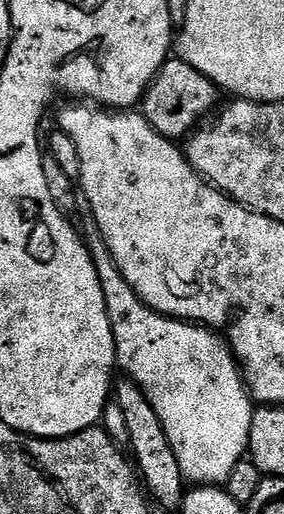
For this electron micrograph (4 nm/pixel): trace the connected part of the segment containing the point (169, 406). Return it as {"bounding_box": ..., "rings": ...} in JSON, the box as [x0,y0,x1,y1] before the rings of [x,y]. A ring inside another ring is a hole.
{"bounding_box":[73,196,256,483],"rings":[[[81,196],[75,197],[73,213],[78,214],[77,229],[84,235],[85,244],[94,261],[96,276],[100,276],[100,288],[104,288],[104,304],[108,304],[108,320],[112,324],[112,336],[115,337],[117,369],[121,373],[123,370],[126,373],[123,375],[136,383],[144,396],[148,396],[148,404],[156,408],[156,416],[160,416],[160,424],[164,424],[164,432],[168,432],[168,444],[172,444],[172,452],[176,452],[176,460],[180,460],[180,472],[186,477],[187,483],[225,483],[232,468],[236,468],[236,464],[247,457],[252,416],[256,409],[234,351],[223,339],[222,342],[218,339],[221,337],[213,329],[177,318],[167,318],[143,304],[140,296],[132,292],[128,280],[120,276],[120,268],[116,268],[112,252],[108,252],[108,244],[100,232],[100,224],[96,224],[96,216],[88,200]]]}

